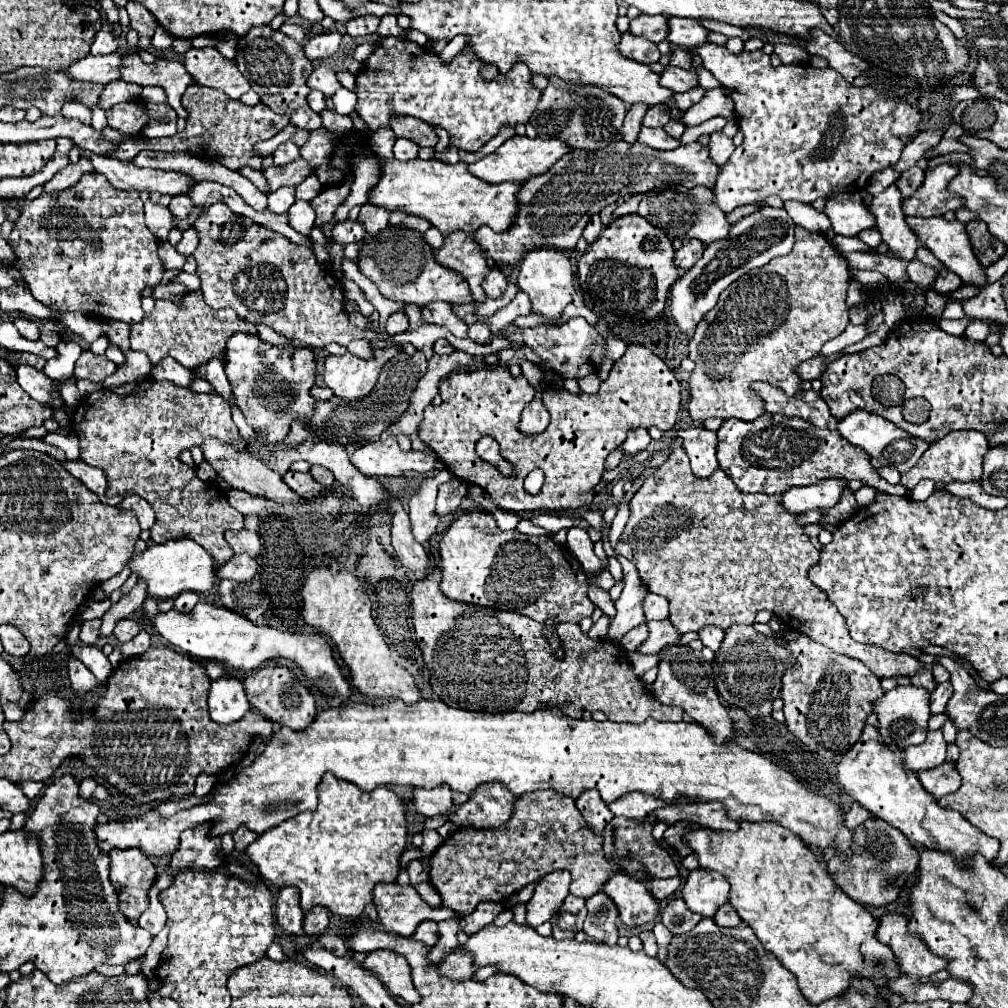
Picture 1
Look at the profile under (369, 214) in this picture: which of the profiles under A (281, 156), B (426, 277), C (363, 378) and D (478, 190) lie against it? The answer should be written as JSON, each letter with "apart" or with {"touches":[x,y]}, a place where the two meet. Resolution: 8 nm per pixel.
{"A":"apart","B":{"touches":[377,233]},"C":"apart","D":{"touches":[379,207]}}

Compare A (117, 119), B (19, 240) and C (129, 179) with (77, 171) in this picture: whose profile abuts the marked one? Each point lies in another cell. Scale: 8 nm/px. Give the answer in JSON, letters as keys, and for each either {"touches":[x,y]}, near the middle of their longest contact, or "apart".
{"A":"apart","B":{"touches":[69,188]},"C":{"touches":[88,160]}}

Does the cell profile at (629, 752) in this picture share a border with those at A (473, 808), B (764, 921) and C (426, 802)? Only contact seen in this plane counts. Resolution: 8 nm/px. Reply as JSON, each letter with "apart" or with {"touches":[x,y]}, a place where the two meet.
{"A":{"touches":[496,782]},"B":{"touches":[782,826]},"C":{"touches":[433,786]}}

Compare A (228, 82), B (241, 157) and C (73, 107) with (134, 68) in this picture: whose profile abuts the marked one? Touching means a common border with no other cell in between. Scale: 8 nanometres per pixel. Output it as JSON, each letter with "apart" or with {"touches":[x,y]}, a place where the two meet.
{"A":{"touches":[186,69]},"B":{"touches":[182,103]},"C":"apart"}

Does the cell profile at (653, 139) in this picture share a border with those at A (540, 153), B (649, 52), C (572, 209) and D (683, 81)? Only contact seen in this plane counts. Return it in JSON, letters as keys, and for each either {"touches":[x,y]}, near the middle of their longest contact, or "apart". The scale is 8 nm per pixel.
{"A":"apart","B":"apart","C":{"touches":[657,148]},"D":"apart"}

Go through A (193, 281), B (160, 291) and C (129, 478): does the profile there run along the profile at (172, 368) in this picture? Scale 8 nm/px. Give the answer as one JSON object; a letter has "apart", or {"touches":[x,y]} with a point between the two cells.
{"A":"apart","B":"apart","C":{"touches":[168,380]}}

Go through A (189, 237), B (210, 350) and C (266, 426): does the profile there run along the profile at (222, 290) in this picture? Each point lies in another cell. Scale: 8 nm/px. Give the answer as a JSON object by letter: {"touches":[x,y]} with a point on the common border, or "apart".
{"A":{"touches":[198,239]},"B":{"touches":[225,307]},"C":{"touches":[300,345]}}

